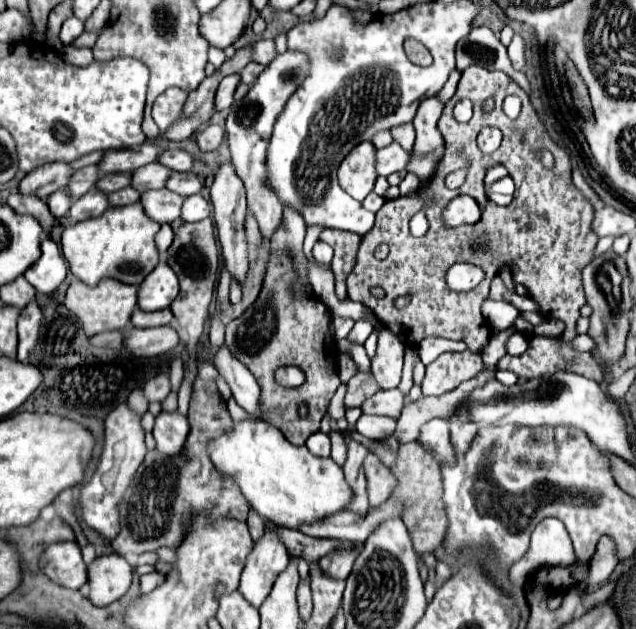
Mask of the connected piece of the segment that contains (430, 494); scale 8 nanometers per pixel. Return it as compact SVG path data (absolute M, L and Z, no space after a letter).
M411 440L399 446L399 462L391 470L399 480L399 486L395 488L393 496L403 498L411 504L403 514L403 522L413 538L415 550L419 552L419 556L427 550L433 552L443 542L443 534L447 530L447 514L441 500L443 482L441 482L439 462L435 462L435 456L429 450L425 450L419 440Z

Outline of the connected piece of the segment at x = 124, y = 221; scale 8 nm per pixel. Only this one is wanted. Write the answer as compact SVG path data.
M139 202L107 208L97 218L89 218L65 228L61 238L63 256L69 262L69 270L87 286L95 286L101 278L117 278L119 282L139 286L159 262L159 252L153 242L157 230L159 224L147 218Z

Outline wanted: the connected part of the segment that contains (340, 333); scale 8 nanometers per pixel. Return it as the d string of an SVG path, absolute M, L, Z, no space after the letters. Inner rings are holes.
M333 318L331 320L331 332L335 338L345 338L351 332L353 324L355 324L353 318Z

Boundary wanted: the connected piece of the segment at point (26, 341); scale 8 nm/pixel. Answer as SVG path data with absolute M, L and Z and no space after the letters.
M29 302L21 314L19 314L19 350L17 350L17 360L19 362L29 362L29 354L33 352L37 338L39 338L39 322L41 322L41 310L37 302Z

